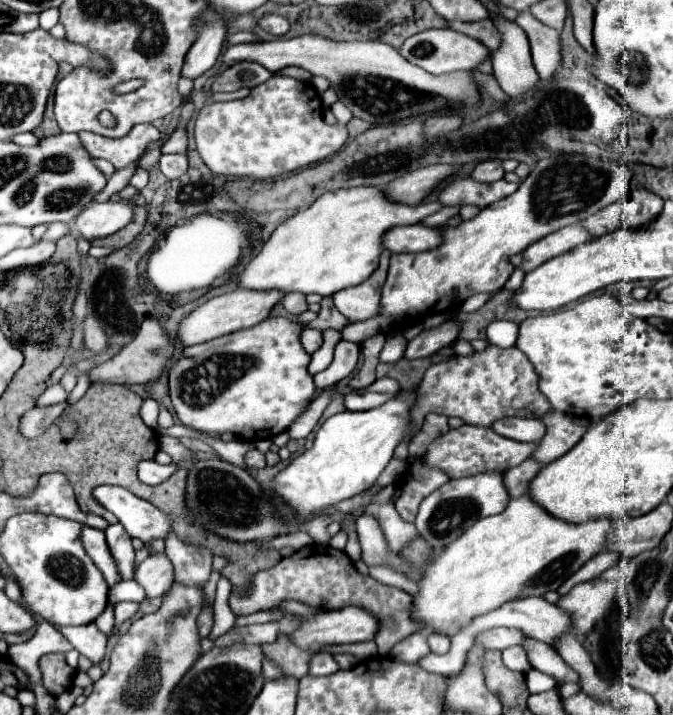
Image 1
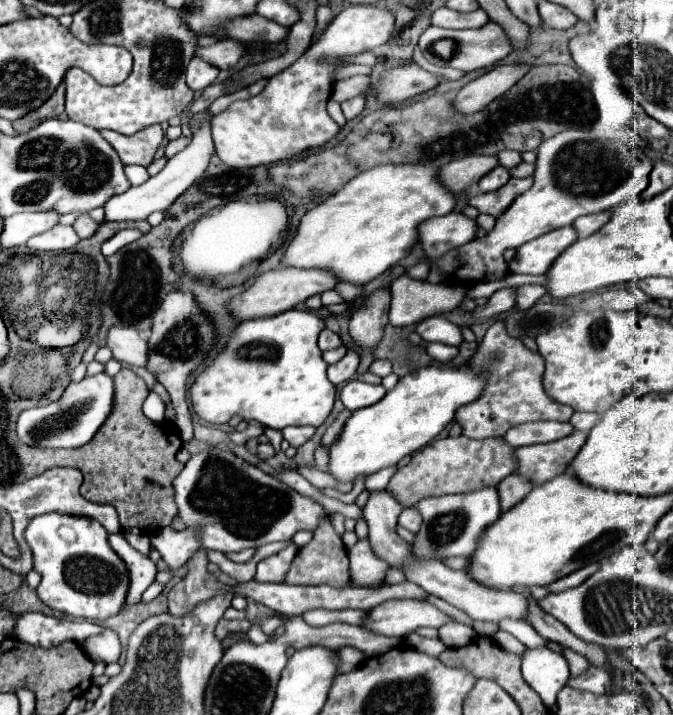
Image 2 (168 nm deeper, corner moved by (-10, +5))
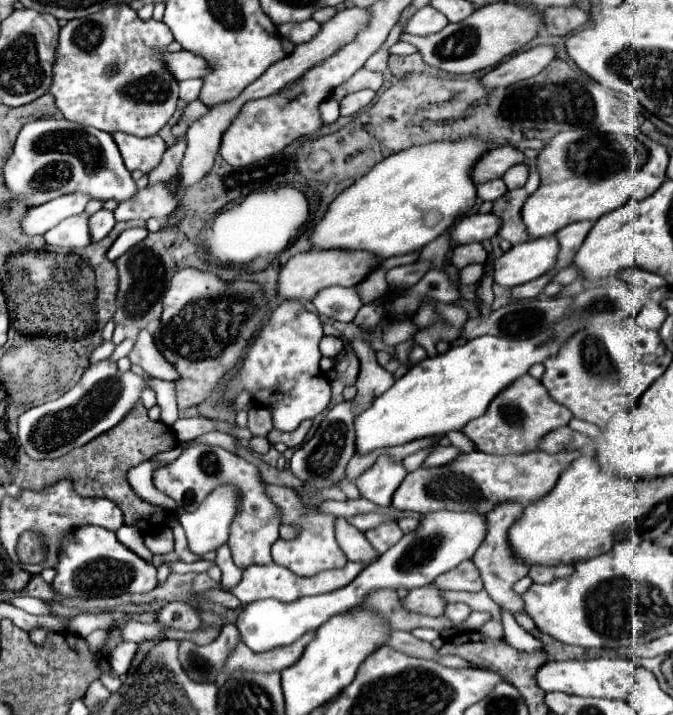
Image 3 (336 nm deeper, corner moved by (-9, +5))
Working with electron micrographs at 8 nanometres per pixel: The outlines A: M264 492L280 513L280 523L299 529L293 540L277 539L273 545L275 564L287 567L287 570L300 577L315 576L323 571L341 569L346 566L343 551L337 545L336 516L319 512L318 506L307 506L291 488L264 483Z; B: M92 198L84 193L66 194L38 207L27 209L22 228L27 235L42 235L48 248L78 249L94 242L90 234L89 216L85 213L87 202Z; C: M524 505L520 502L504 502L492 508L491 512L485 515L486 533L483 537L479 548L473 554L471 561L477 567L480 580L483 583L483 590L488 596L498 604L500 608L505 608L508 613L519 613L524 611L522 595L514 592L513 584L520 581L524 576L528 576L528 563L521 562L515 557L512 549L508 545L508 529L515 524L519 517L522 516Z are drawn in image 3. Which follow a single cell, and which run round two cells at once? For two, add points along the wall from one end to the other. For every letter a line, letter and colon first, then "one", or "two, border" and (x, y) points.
A: one
B: two, border (83, 211), (62, 219), (42, 235)
C: one

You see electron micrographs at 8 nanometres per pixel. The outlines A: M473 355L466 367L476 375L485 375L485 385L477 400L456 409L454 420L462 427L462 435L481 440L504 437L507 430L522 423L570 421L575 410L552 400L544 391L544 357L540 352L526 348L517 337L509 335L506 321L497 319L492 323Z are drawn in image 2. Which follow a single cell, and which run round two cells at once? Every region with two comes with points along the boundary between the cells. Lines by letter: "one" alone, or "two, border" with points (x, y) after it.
A: one

